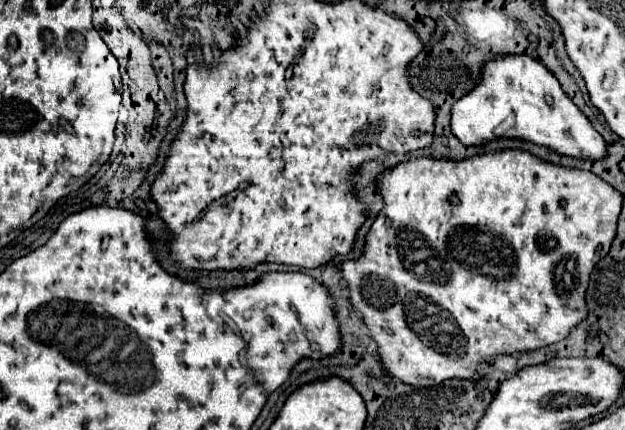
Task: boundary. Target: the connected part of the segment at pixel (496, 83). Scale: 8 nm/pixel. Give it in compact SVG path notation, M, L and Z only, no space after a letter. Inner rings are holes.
M499 54L491 60L487 60L483 64L479 82L475 84L475 88L471 92L467 92L463 98L459 98L459 102L455 102L453 110L451 110L451 132L467 146L477 146L483 142L489 142L495 138L493 130L507 118L515 114L515 126L511 128L513 136L531 140L535 144L541 146L549 146L551 150L565 154L565 156L575 156L575 158L603 158L605 156L605 140L601 138L601 134L591 126L591 122L587 120L587 116L571 102L571 98L563 92L559 80L549 74L549 70L535 62L535 58L527 56L527 54Z

